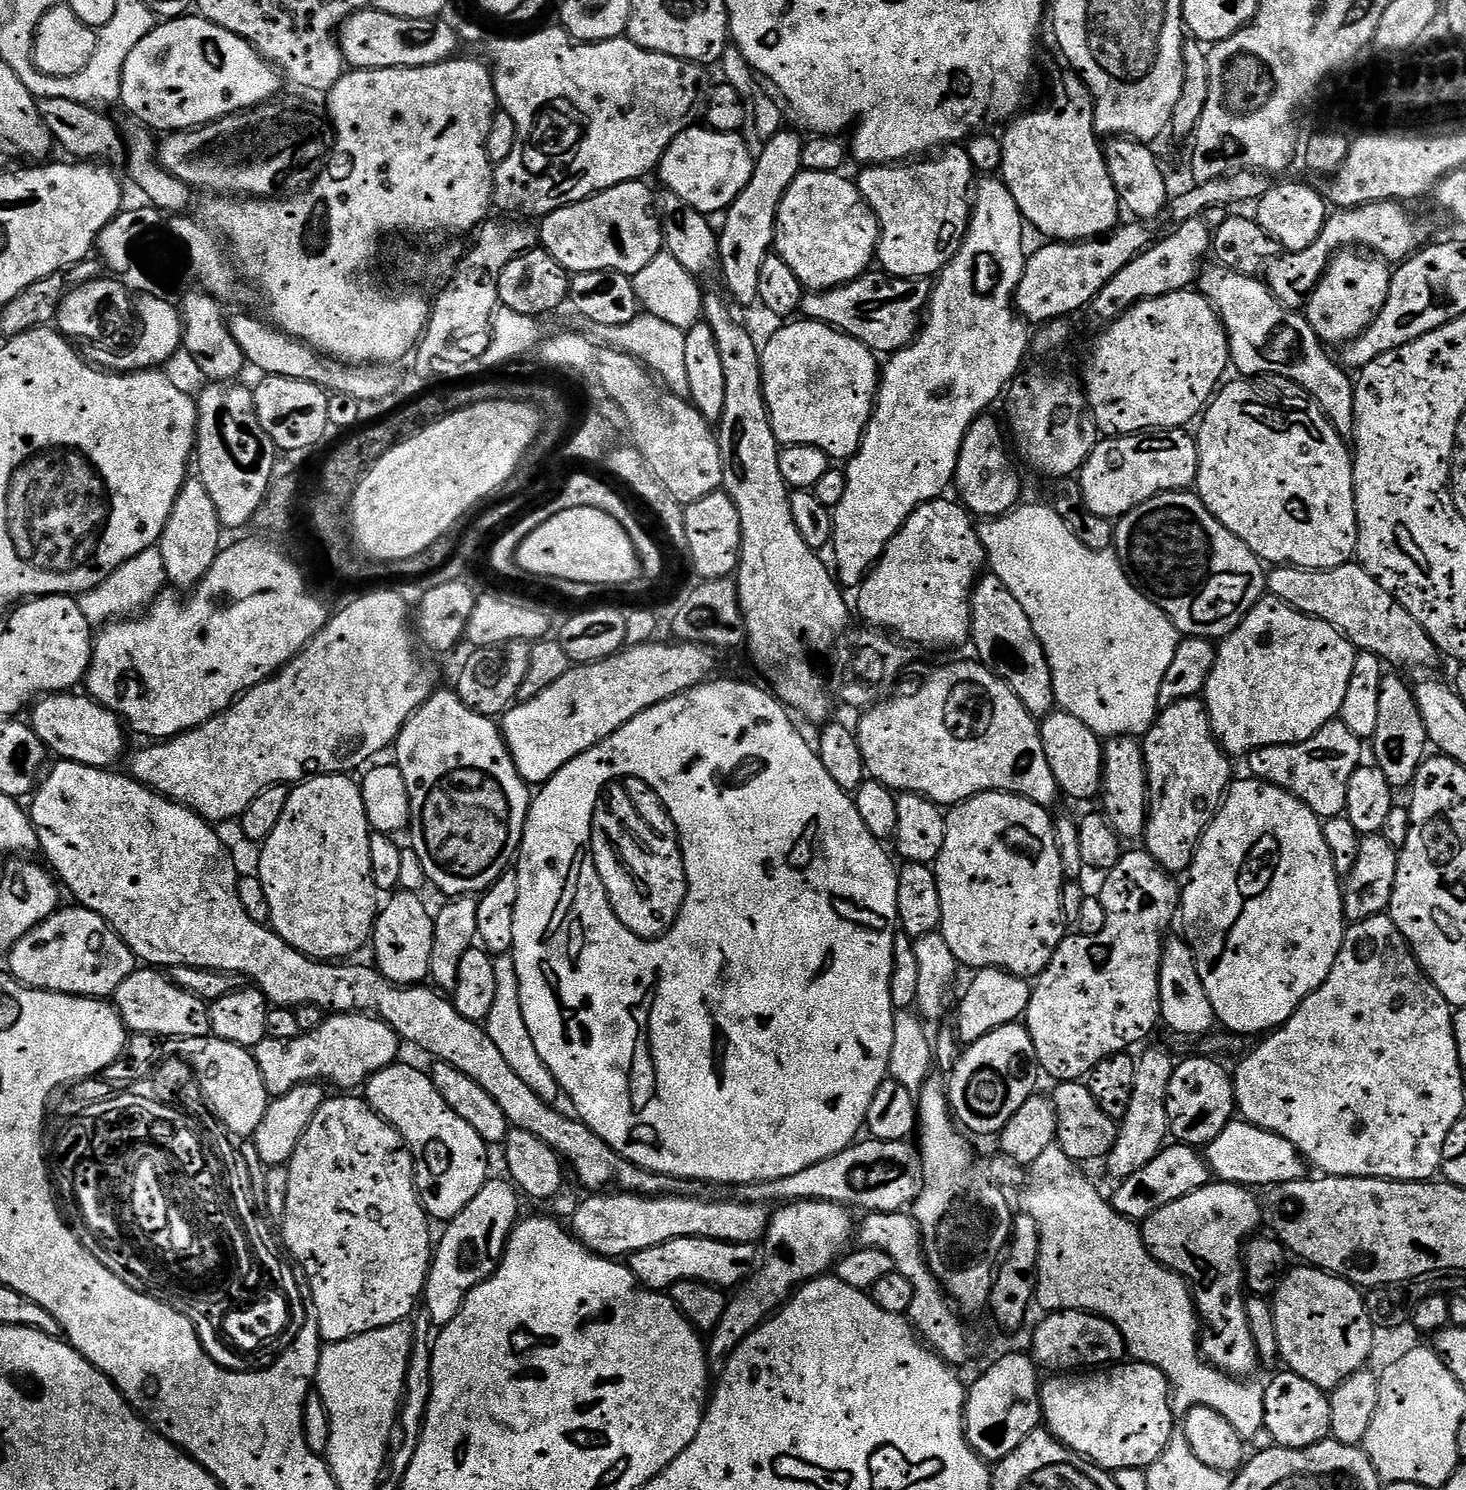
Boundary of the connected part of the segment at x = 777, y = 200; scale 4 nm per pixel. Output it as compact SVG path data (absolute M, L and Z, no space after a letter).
M782 130L769 140L763 141L764 149L756 156L756 169L742 194L723 213L724 229L719 229L720 263L719 271L724 271L724 282L732 294L731 299L737 305L756 304L759 301L758 273L762 271L762 262L770 255L776 238L776 215L780 209L786 190L794 178L802 171L802 152L805 137L796 132Z

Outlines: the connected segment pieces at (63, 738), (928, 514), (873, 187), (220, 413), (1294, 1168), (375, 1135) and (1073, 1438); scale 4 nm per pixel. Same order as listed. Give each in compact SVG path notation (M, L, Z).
M48 694L31 705L30 723L49 753L61 760L73 760L105 770L116 766L124 752L124 728L116 713L104 708L87 694Z
M941 498L920 505L859 585L860 612L876 627L873 629L928 648L969 643L972 592L985 571L986 557L973 517L963 503L955 503Z
M948 146L937 156L940 156L937 160L920 158L915 162L864 166L859 169L860 177L855 177L856 187L880 223L880 245L876 248L876 260L889 276L900 276L903 280L935 277L956 257L960 243L968 232L968 221L972 215L970 197L974 192L974 169L968 149L964 146Z
M212 382L207 387L198 396L194 449L194 464L200 467L198 479L209 491L225 529L248 528L274 479L278 449L270 434L262 430L262 422L258 422L251 387L243 388L240 382Z
M1243 1118L1231 1120L1226 1126L1226 1130L1222 1130L1222 1134L1218 1134L1218 1138L1214 1138L1214 1142L1206 1145L1206 1159L1212 1168L1213 1177L1217 1181L1225 1184L1241 1184L1242 1187L1249 1190L1261 1190L1260 1188L1268 1188L1271 1184L1279 1186L1286 1182L1302 1180L1310 1172L1309 1165L1304 1157L1301 1156L1300 1151L1289 1140L1282 1138L1276 1132L1262 1130L1258 1126L1249 1124Z
M336 1094L333 1098L325 1099L324 1105L314 1114L310 1126L304 1132L304 1137L298 1142L292 1159L288 1161L288 1177L290 1190L286 1196L286 1214L282 1231L284 1231L284 1244L288 1252L300 1263L302 1271L308 1275L308 1288L310 1304L316 1307L315 1319L318 1322L320 1338L324 1344L342 1342L346 1338L354 1338L358 1334L366 1334L370 1330L378 1330L382 1326L390 1326L399 1320L408 1320L417 1311L424 1294L424 1284L428 1281L428 1270L432 1267L434 1255L434 1236L428 1229L430 1217L424 1211L420 1196L416 1192L416 1166L412 1153L403 1136L397 1134L391 1124L387 1124L382 1117L368 1104L367 1099L356 1097L356 1094Z
M1121 1362L1107 1370L1088 1370L1083 1374L1056 1374L1048 1379L1040 1386L1043 1423L1047 1431L1079 1456L1085 1456L1087 1460L1105 1470L1146 1470L1166 1450L1174 1431L1174 1417L1168 1379L1162 1370L1139 1362Z

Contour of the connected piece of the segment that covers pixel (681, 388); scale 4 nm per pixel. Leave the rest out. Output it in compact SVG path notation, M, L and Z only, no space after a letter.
M644 312L638 314L630 323L623 323L622 326L592 324L590 343L594 348L611 348L612 351L624 352L635 357L662 382L663 380L666 382L667 391L671 395L684 399L691 397L690 380L686 369L685 329L673 326L670 322L663 321L662 318L654 318L653 315Z

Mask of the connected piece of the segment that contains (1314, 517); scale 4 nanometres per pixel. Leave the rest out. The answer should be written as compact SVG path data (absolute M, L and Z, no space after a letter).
M1236 378L1233 384L1225 383L1212 397L1207 408L1202 413L1199 421L1200 432L1195 433L1196 449L1198 450L1198 474L1194 491L1200 501L1250 550L1254 555L1260 557L1261 561L1268 566L1291 566L1293 568L1313 568L1314 570L1326 570L1337 568L1349 563L1355 557L1356 543L1358 542L1358 522L1356 521L1356 491L1354 490L1354 474L1352 473L1353 453L1346 445L1345 437L1324 416L1324 412L1316 401L1311 398L1299 400L1296 396L1279 396L1276 392L1259 392L1253 381L1248 378Z

